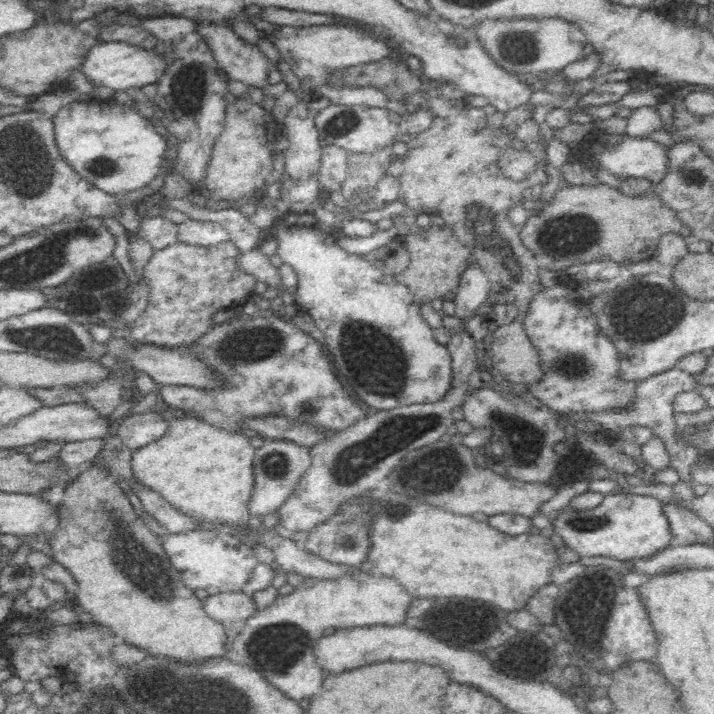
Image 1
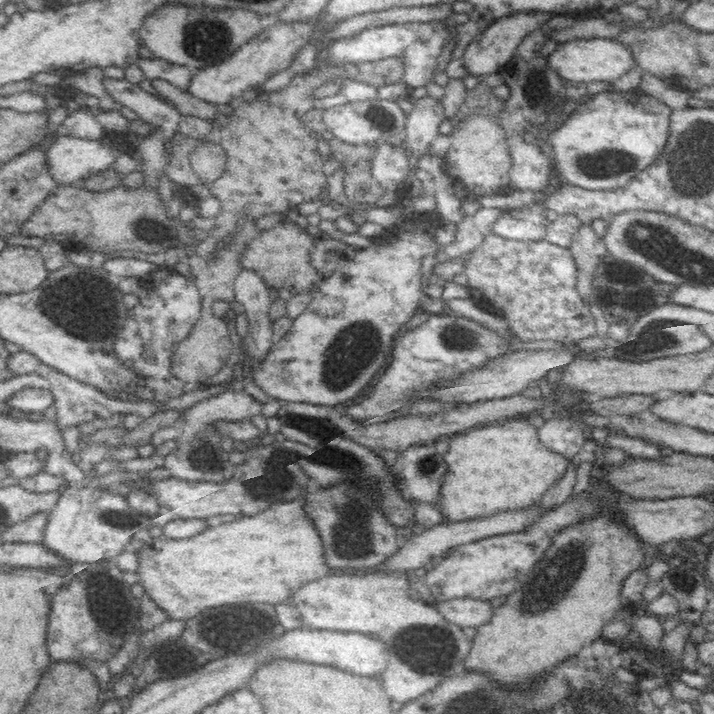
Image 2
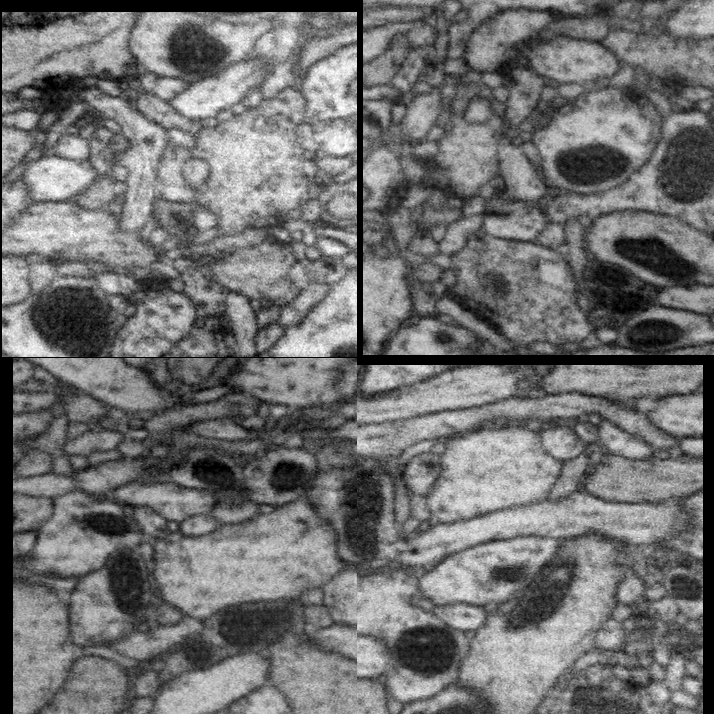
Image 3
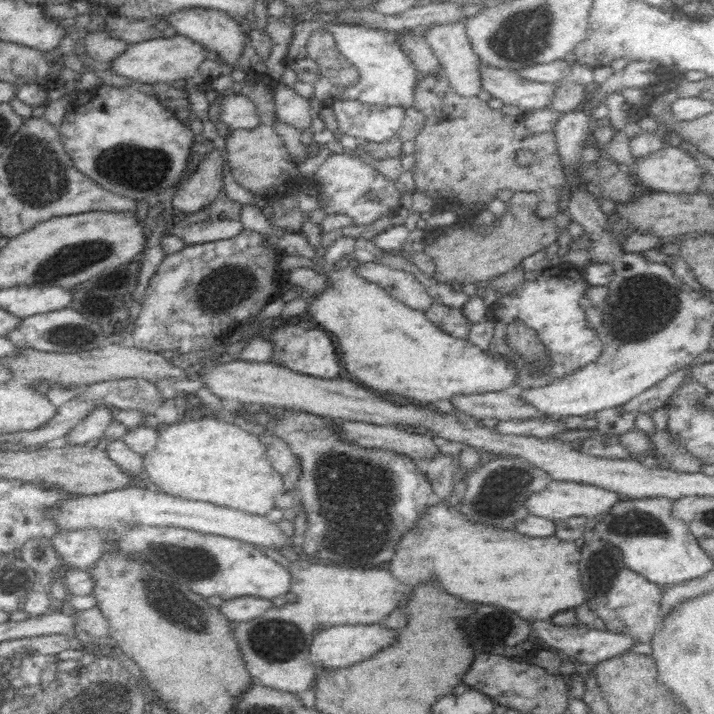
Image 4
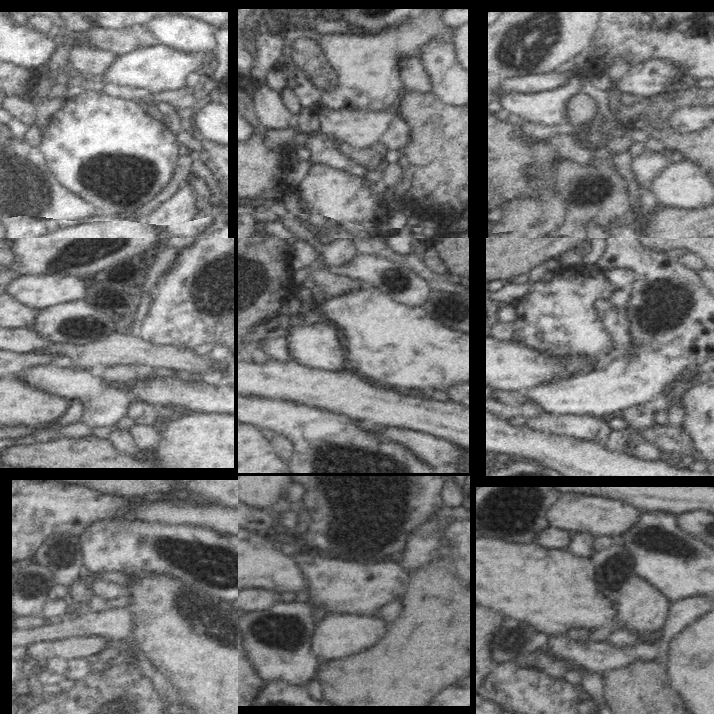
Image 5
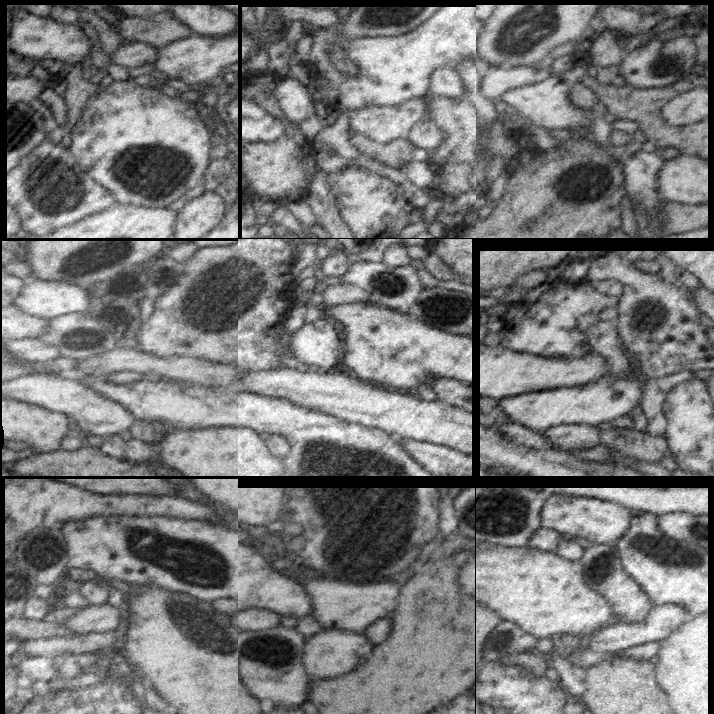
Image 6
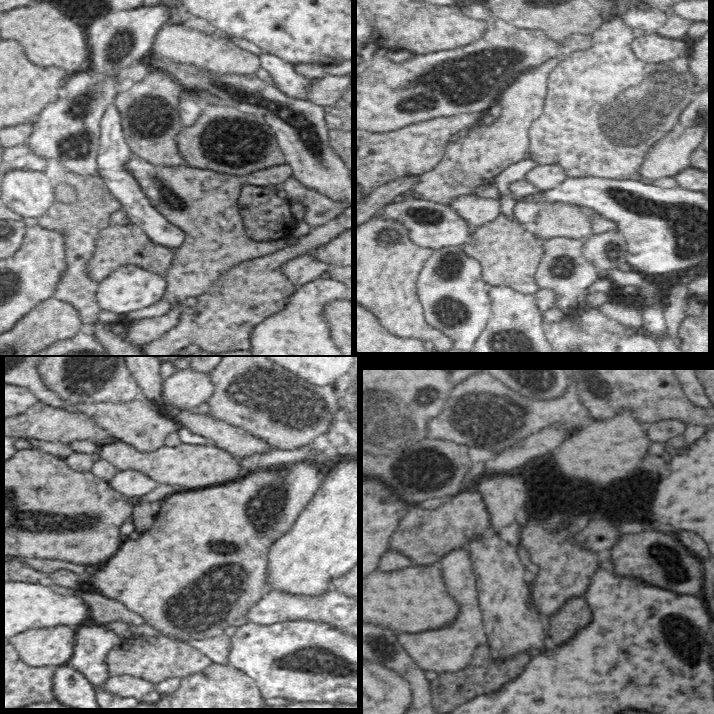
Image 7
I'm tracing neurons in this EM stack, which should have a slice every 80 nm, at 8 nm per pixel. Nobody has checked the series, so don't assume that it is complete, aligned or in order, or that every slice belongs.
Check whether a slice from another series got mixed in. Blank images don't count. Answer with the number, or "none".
7

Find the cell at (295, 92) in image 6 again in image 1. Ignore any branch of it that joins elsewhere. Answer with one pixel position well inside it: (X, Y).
(303, 158)

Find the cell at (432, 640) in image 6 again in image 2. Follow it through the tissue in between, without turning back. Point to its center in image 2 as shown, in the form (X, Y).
(321, 713)

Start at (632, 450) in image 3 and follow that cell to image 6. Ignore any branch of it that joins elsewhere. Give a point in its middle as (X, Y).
(97, 415)

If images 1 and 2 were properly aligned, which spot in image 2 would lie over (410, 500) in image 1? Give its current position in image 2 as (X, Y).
(291, 504)

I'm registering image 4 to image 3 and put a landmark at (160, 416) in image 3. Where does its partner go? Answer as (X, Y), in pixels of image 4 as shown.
(566, 416)

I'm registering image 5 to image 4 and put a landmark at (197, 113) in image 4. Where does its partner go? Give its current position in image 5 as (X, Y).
(176, 124)

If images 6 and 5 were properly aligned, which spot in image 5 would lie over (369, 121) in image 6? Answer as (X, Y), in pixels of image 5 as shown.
(347, 123)

